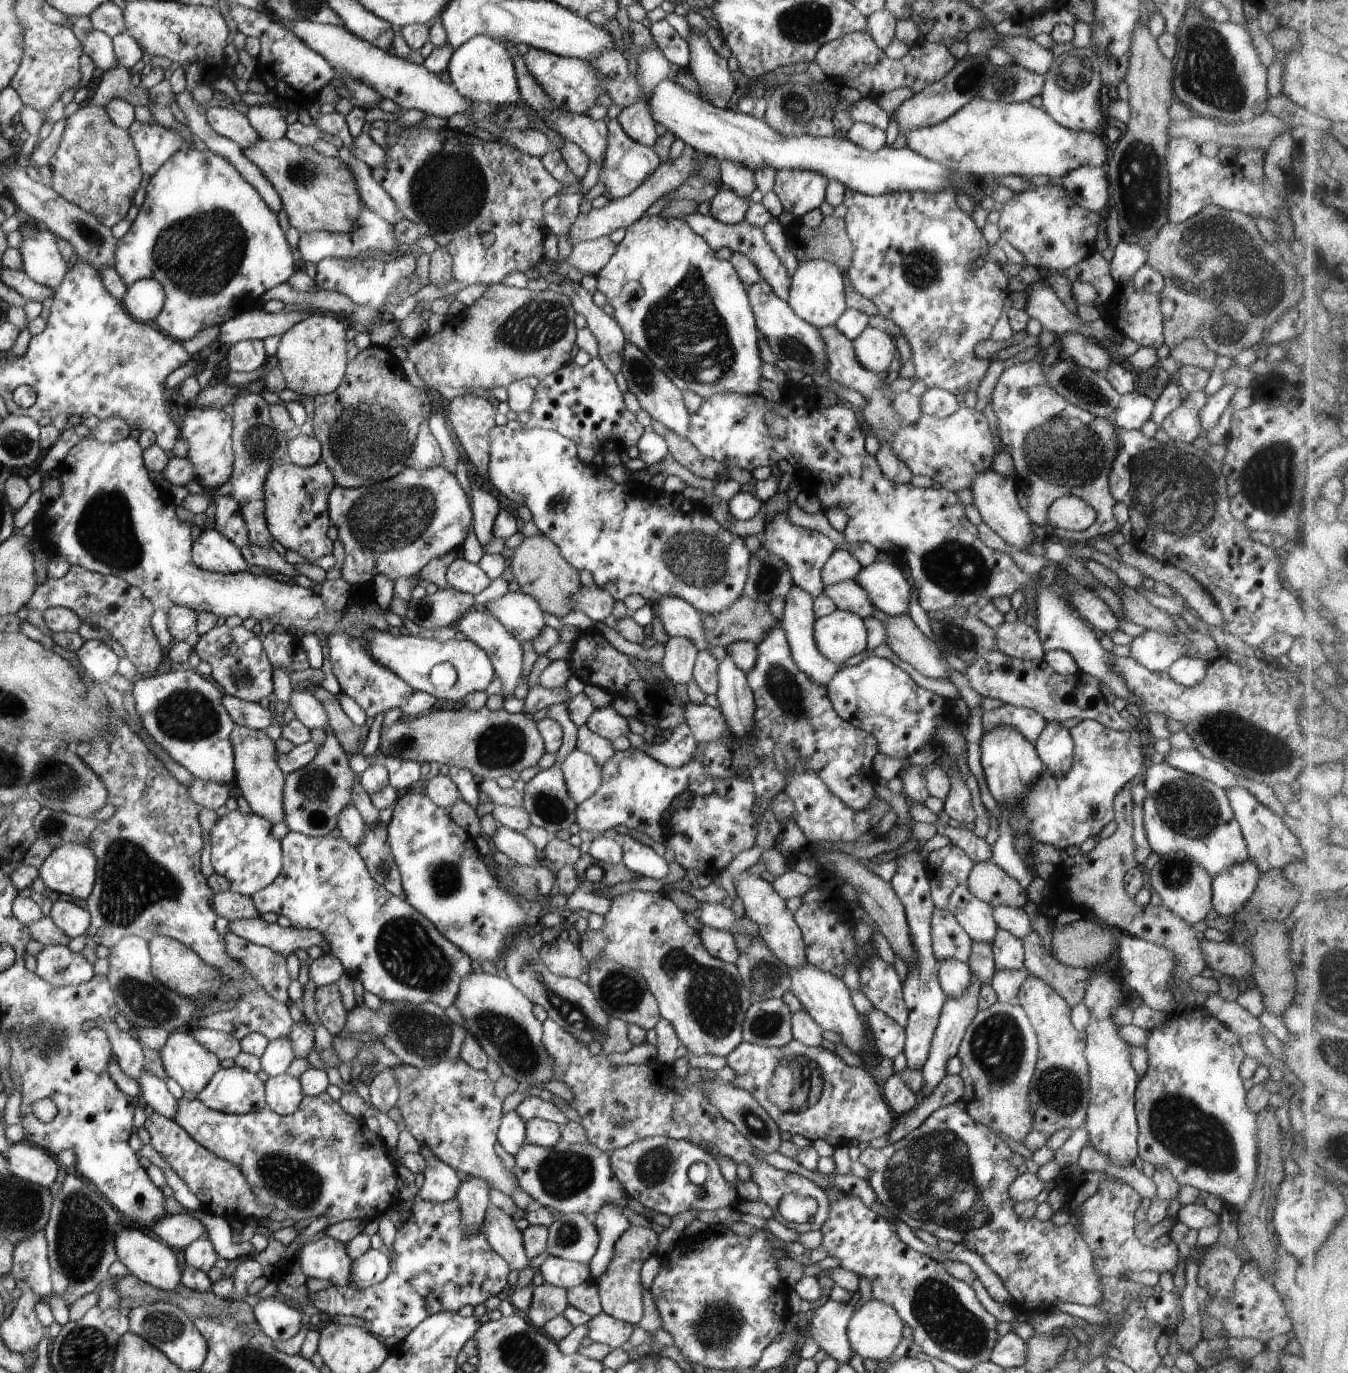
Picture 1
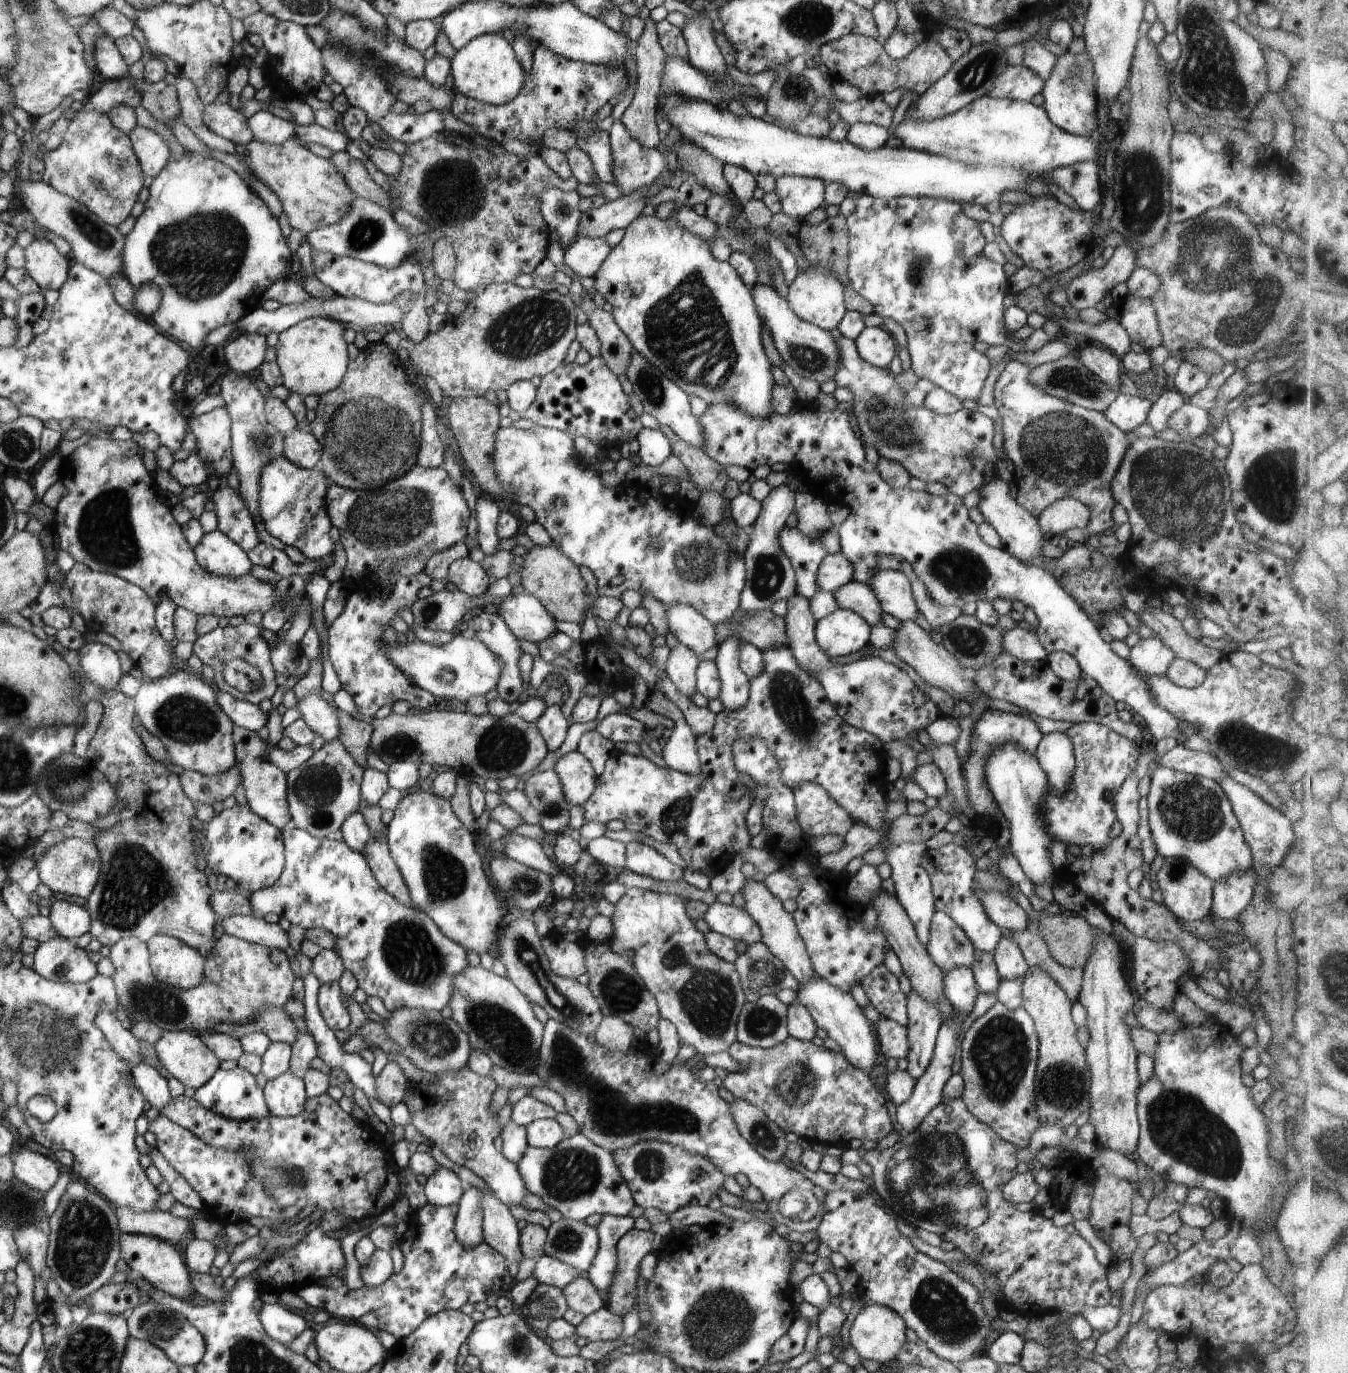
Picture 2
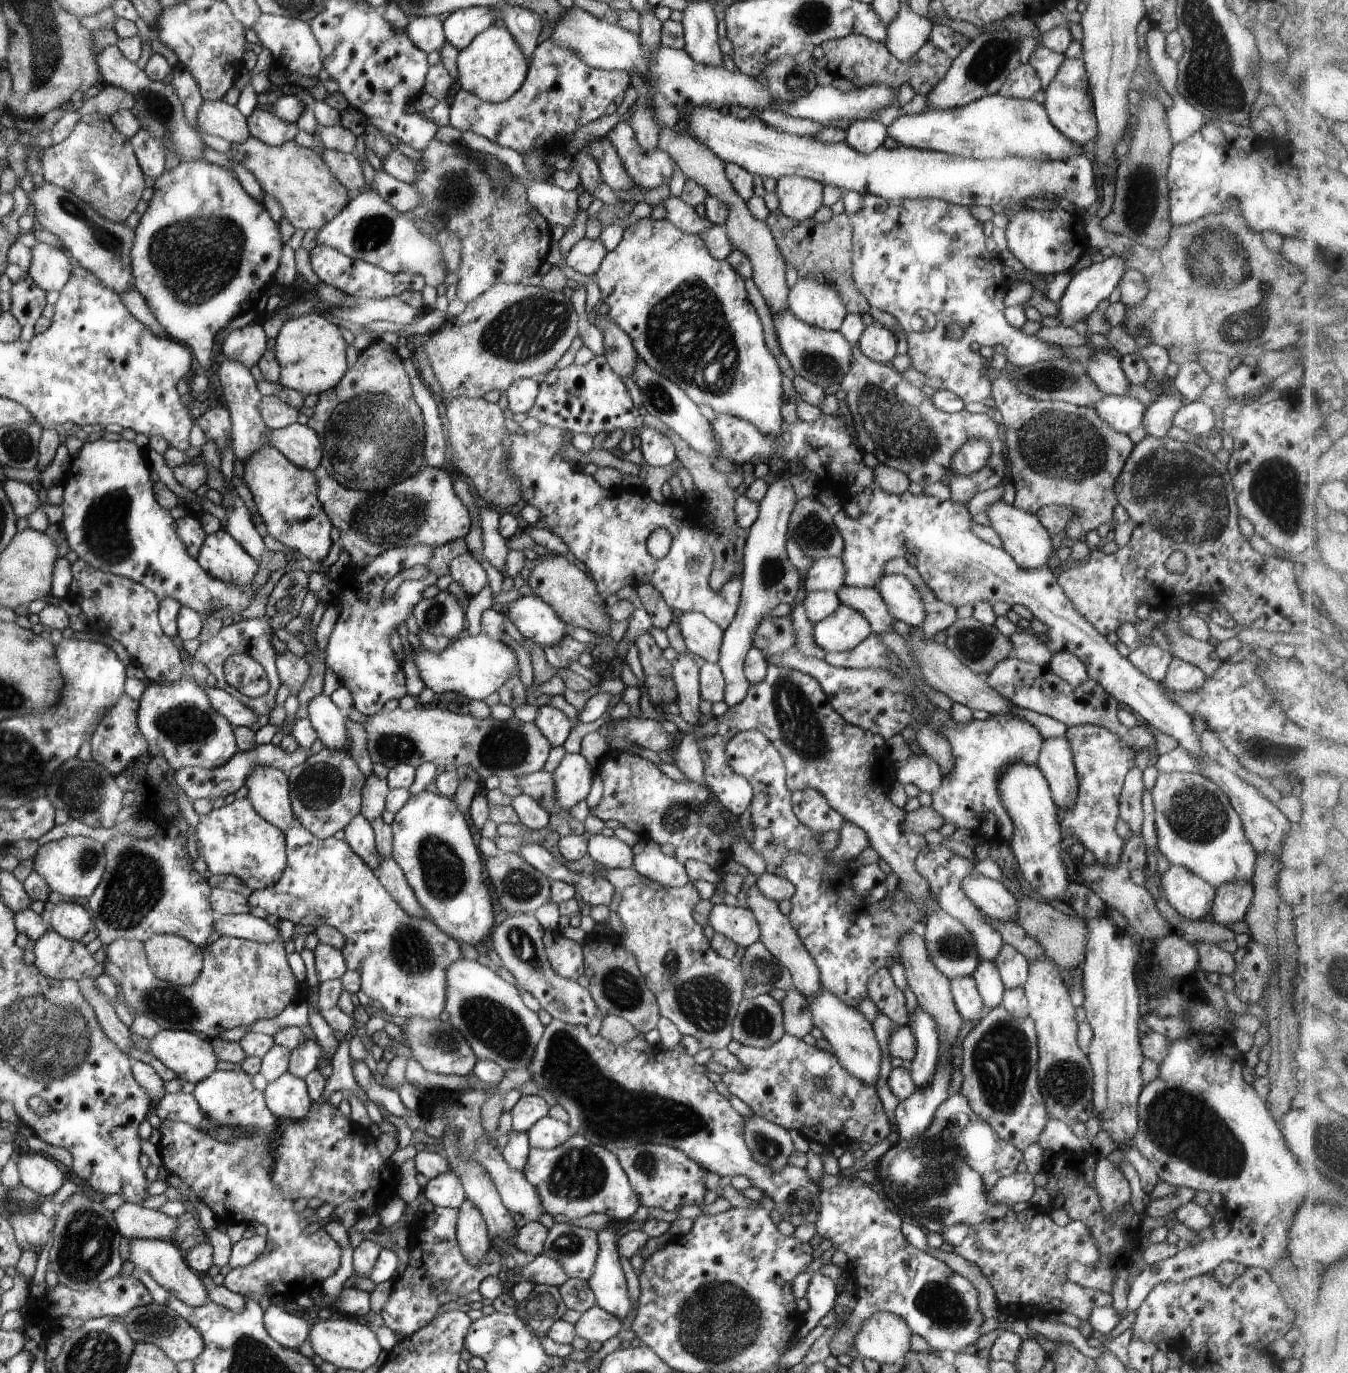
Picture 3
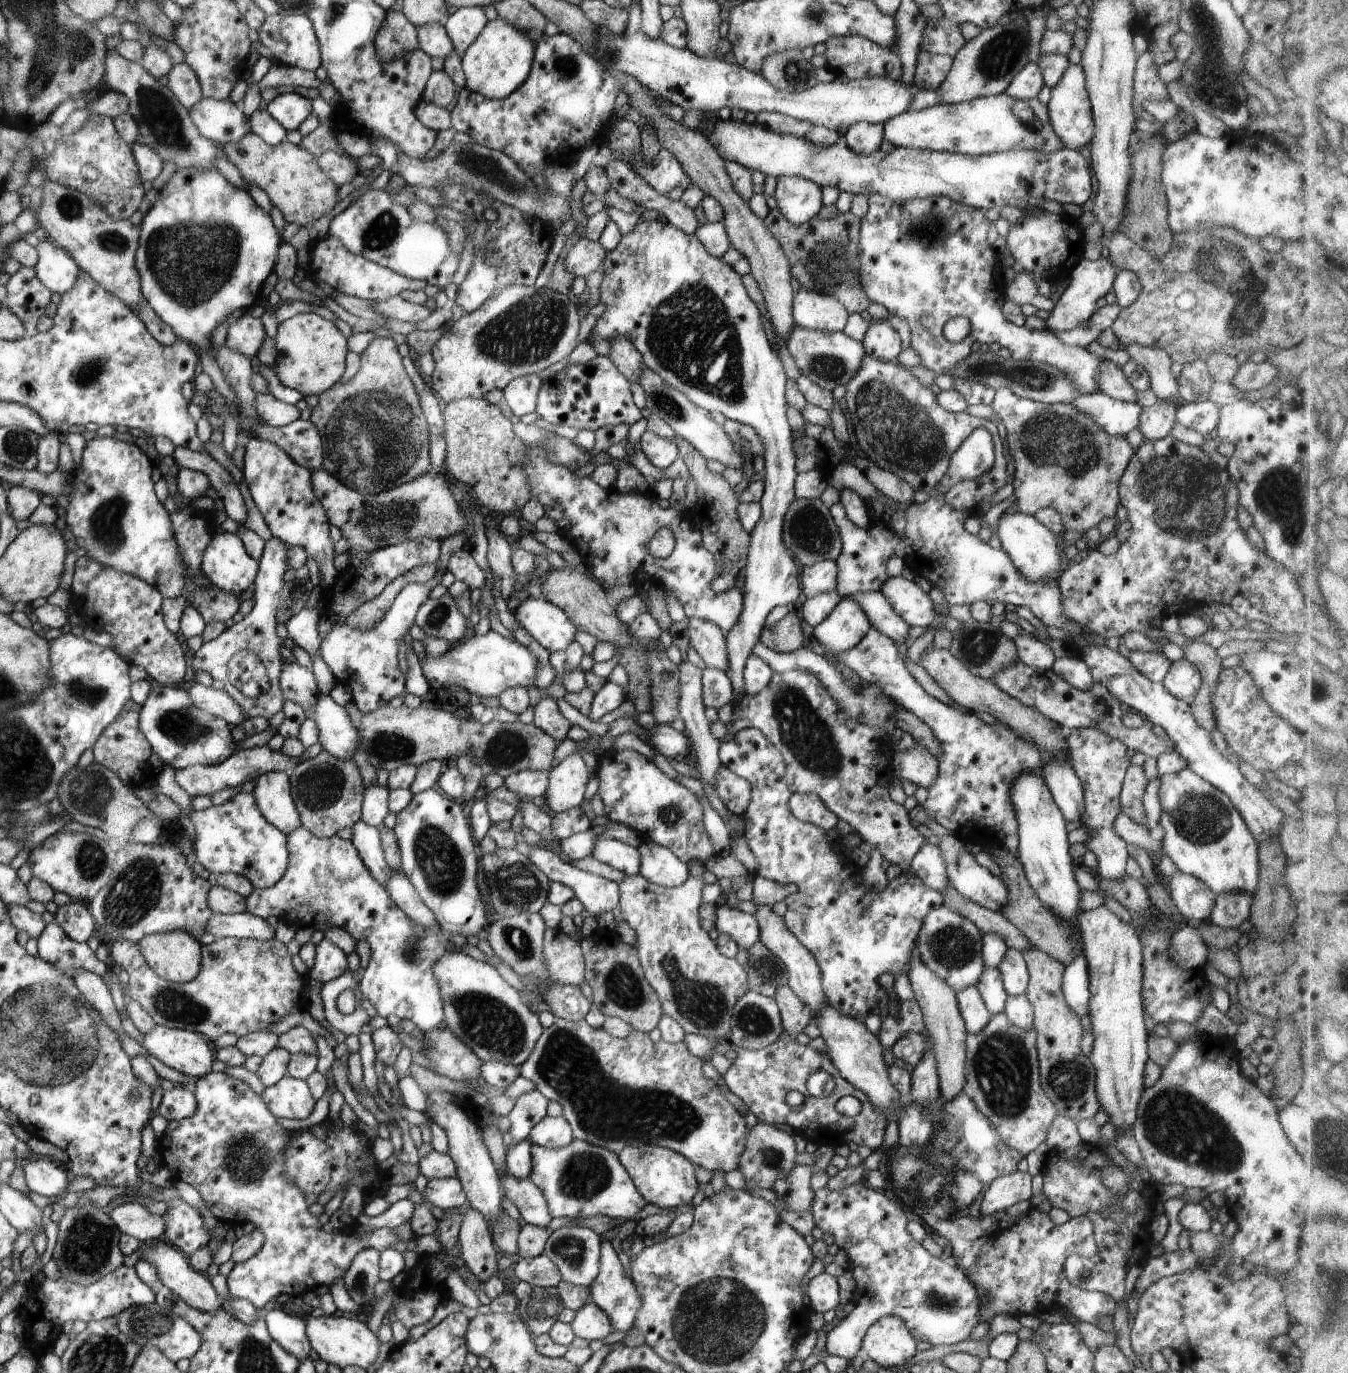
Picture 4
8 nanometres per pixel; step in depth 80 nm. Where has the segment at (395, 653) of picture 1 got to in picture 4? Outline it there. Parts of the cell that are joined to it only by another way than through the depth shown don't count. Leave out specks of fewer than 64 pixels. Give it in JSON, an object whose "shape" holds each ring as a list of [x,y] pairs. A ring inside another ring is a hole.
{"shape":[[[489,631],[484,636],[475,635],[456,643],[442,657],[424,656],[421,666],[433,690],[458,686],[470,695],[486,698],[500,696],[508,688],[522,686],[528,689],[529,686],[534,686],[534,678],[538,672],[538,656],[534,656],[534,652],[524,648],[520,642]]]}

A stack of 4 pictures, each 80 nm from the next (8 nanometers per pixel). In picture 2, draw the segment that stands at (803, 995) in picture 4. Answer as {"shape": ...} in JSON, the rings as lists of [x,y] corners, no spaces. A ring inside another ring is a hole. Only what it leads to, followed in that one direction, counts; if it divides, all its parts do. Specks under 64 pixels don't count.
{"shape":[[[750,878],[746,880],[742,894],[746,903],[743,908],[754,918],[760,928],[761,942],[775,958],[778,958],[784,964],[784,967],[790,972],[791,976],[794,976],[798,984],[810,982],[810,978],[814,978],[817,973],[814,971],[806,946],[798,933],[794,918],[784,910],[783,902],[778,900],[762,882],[756,882],[756,880]]]}

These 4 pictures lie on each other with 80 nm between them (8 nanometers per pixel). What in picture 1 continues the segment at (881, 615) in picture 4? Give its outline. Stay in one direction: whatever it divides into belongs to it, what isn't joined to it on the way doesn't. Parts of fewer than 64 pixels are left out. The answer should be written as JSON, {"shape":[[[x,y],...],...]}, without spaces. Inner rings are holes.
{"shape":[[[852,579],[825,586],[823,594],[834,602],[837,609],[852,612],[864,620],[872,617],[876,609],[868,592]]]}

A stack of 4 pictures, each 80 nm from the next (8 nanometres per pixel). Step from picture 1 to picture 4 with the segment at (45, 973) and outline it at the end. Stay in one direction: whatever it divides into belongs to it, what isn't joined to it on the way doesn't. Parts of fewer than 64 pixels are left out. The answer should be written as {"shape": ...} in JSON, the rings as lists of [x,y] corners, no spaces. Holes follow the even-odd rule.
{"shape":[[[55,921],[48,923],[38,938],[38,957],[51,963],[71,978],[71,972],[82,968],[104,978],[106,964],[96,960],[87,943],[74,941]]]}

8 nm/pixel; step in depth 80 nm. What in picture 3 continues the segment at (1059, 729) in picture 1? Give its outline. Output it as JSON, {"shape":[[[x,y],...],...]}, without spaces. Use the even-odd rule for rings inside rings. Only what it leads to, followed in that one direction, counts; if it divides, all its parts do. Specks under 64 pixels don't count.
{"shape":[[[1065,737],[1044,739],[1036,764],[1048,782],[1054,803],[1068,808],[1078,796],[1072,750]]]}

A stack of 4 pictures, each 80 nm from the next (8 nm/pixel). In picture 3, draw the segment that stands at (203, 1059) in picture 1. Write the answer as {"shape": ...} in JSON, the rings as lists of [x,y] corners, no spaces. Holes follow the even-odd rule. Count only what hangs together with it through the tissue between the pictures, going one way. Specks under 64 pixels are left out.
{"shape":[[[161,1029],[148,1050],[182,1082],[196,1085],[216,1071],[218,1058],[212,1046],[196,1032]]]}

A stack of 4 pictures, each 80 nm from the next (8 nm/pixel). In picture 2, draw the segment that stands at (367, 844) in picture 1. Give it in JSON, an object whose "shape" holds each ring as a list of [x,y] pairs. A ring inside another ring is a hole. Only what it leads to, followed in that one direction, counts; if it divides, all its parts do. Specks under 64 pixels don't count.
{"shape":[[[382,834],[378,840],[372,839],[370,844],[366,844],[363,856],[380,886],[396,900],[400,900],[404,906],[412,907],[410,890],[390,855],[386,834]]]}

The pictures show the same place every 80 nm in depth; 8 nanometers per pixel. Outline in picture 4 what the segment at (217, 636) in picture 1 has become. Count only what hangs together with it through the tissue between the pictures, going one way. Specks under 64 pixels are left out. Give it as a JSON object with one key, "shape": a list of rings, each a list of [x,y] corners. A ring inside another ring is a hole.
{"shape":[[[274,536],[268,542],[265,542],[264,554],[258,558],[259,569],[253,583],[254,596],[252,599],[254,600],[254,608],[252,608],[252,612],[244,616],[241,622],[224,630],[217,638],[203,643],[200,650],[194,654],[194,672],[203,670],[210,674],[212,679],[222,682],[224,691],[233,697],[234,702],[238,704],[239,708],[242,708],[242,712],[246,714],[247,718],[260,716],[269,721],[272,716],[284,708],[285,696],[283,696],[284,690],[281,689],[280,684],[281,673],[285,668],[284,658],[280,654],[284,641],[277,634],[276,615],[280,591],[285,584],[284,575],[288,570],[287,551],[290,548],[286,542],[282,542],[280,538],[274,538]],[[246,649],[258,654],[258,658],[260,658],[265,667],[266,678],[269,680],[267,692],[260,694],[257,698],[245,697],[236,689],[230,678],[229,660]]]}

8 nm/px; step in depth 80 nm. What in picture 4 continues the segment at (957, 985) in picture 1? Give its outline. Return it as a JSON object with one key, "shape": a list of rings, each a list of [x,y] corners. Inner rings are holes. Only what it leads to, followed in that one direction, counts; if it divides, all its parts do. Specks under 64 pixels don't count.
{"shape":[[[975,986],[960,990],[956,994],[956,1001],[968,1033],[976,1034],[990,1022],[992,1014],[984,1005],[982,996]]]}

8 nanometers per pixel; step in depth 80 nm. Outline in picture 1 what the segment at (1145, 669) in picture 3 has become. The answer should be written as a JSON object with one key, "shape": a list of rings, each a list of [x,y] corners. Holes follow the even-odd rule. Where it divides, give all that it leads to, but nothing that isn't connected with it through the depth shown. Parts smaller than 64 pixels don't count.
{"shape":[[[1146,629],[1144,634],[1140,634],[1140,636],[1136,636],[1132,640],[1129,648],[1131,650],[1131,658],[1136,660],[1140,666],[1144,666],[1144,668],[1148,668],[1152,672],[1162,672],[1167,671],[1178,658],[1185,657],[1188,645],[1190,645],[1190,641],[1183,633],[1176,634],[1176,636],[1168,636],[1164,632]]]}

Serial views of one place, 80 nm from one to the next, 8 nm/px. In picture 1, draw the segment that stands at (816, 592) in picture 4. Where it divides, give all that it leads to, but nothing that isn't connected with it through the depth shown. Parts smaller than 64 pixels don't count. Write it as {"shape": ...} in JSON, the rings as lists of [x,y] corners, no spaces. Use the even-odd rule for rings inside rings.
{"shape":[[[835,550],[822,566],[822,582],[824,586],[832,586],[838,582],[854,580],[862,568],[860,562],[848,550]]]}

